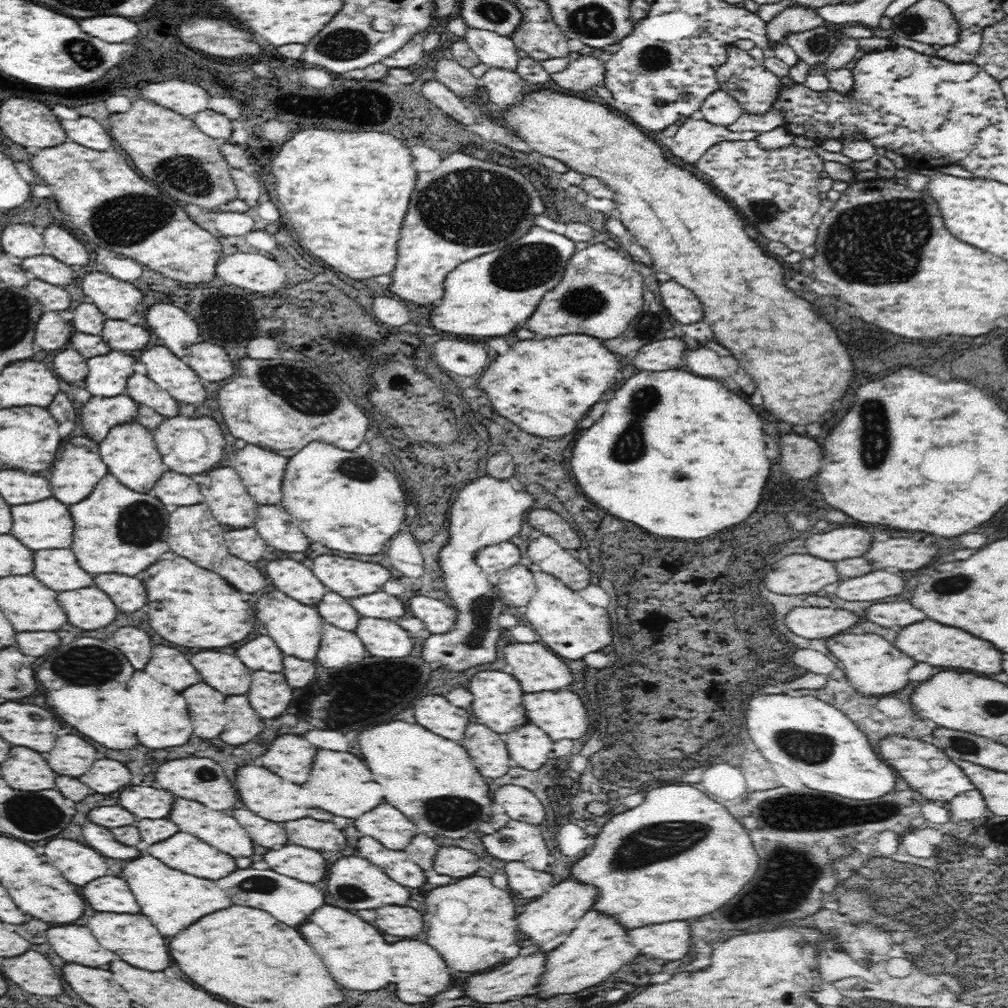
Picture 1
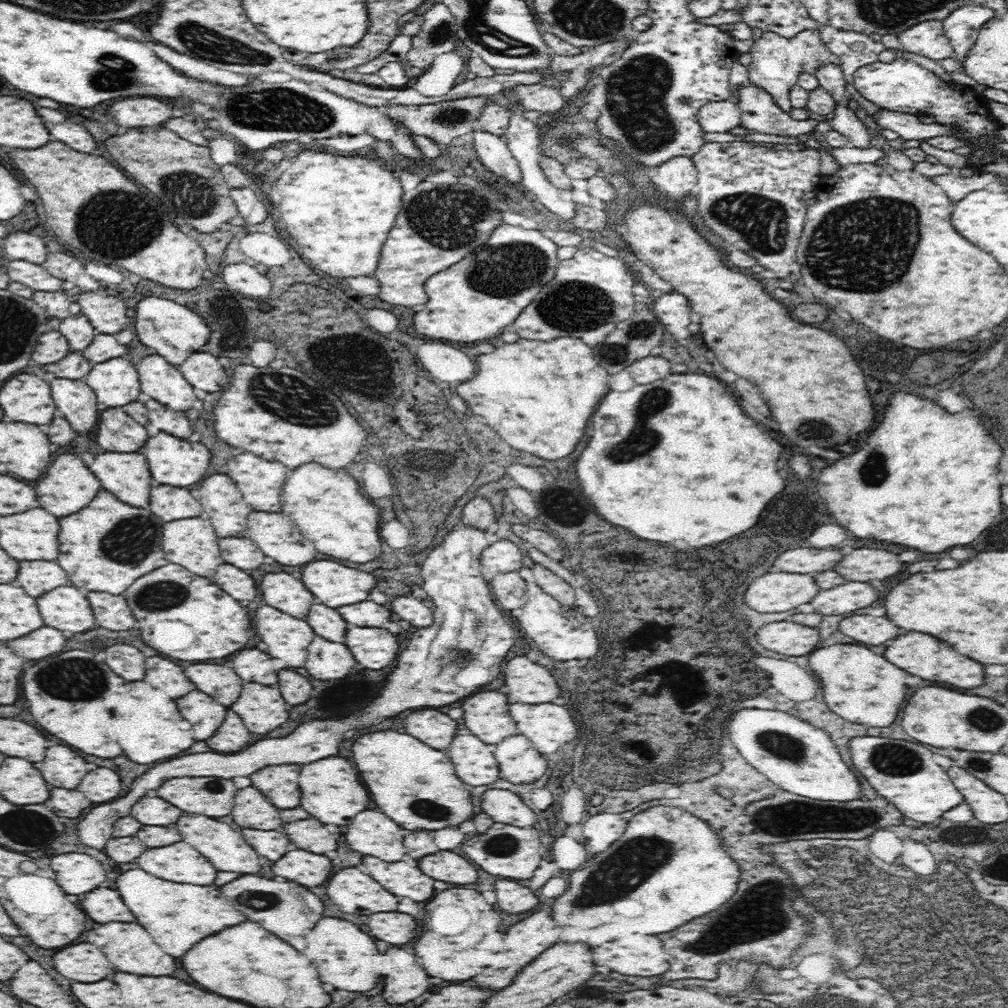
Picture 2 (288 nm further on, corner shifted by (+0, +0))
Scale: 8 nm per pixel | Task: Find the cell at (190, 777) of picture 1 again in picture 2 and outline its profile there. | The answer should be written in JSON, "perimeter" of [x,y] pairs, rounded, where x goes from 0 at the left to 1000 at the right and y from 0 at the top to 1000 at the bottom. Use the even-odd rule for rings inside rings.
{"perimeter":[[[179,770],[161,778],[155,788],[157,792],[163,792],[179,802],[183,808],[202,808],[210,813],[216,813],[218,810],[230,808],[234,800],[232,790],[236,788],[236,784],[230,774]]]}

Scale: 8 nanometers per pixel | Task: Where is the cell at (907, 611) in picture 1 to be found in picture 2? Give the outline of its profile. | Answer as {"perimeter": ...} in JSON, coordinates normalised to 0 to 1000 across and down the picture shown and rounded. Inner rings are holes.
{"perimeter":[[[841,611],[833,617],[833,625],[837,627],[837,631],[847,633],[855,641],[881,641],[881,637],[885,637],[885,633],[895,627],[891,621],[875,611]]]}

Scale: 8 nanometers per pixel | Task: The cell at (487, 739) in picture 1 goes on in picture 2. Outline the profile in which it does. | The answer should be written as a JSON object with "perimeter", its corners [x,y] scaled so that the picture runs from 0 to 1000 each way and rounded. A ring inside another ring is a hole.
{"perimeter":[[[470,728],[452,730],[442,744],[452,762],[452,770],[464,780],[480,782],[496,772],[496,760],[490,746],[492,740],[476,736]]]}

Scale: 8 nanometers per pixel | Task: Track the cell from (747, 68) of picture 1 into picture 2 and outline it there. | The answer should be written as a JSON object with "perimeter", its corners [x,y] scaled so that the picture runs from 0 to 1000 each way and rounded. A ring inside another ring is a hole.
{"perimeter":[[[744,83],[742,87],[730,89],[732,105],[736,109],[734,127],[746,133],[768,133],[768,135],[794,135],[810,131],[812,119],[786,119],[770,99],[754,85]]]}

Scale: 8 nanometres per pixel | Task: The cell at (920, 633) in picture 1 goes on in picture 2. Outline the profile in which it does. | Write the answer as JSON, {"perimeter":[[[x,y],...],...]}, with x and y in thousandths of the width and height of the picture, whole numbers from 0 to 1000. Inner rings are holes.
{"perimeter":[[[901,627],[897,631],[891,631],[887,633],[885,637],[881,637],[883,641],[879,643],[879,647],[875,649],[881,657],[889,659],[891,663],[899,665],[901,669],[907,669],[907,671],[913,671],[917,675],[923,675],[923,677],[931,677],[931,679],[940,679],[940,681],[946,681],[946,685],[962,685],[962,683],[968,683],[968,681],[974,681],[976,679],[976,661],[950,649],[946,643],[938,641],[937,637],[929,635],[927,631],[921,631],[921,629],[915,629],[915,627]]]}

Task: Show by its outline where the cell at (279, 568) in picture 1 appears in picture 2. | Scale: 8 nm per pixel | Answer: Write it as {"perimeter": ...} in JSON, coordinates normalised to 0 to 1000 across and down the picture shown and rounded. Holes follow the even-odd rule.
{"perimeter":[[[284,567],[258,571],[258,587],[262,589],[262,597],[270,603],[276,603],[296,615],[304,615],[310,599],[313,599],[312,589],[302,581],[300,575],[288,571]]]}

